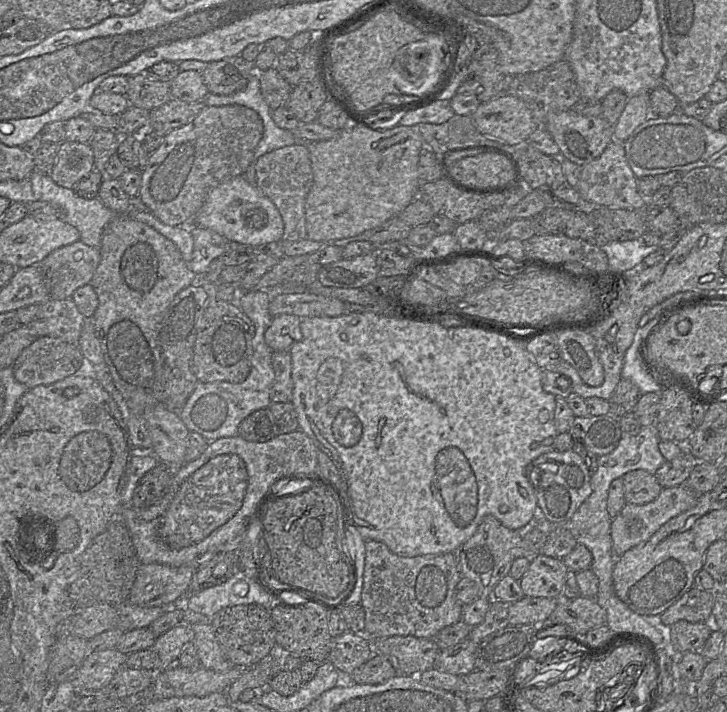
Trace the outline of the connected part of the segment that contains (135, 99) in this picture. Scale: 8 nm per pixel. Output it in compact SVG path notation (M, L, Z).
M146 74L129 77L126 97L130 105L149 111L173 99L170 82L152 80Z

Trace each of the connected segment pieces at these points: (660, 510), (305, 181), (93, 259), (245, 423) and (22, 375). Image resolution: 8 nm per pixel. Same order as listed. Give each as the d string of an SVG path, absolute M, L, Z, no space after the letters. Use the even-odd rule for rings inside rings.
M679 485L662 488L659 496L647 504L626 503L611 522L610 535L615 557L620 557L631 548L647 541L667 521L695 506L698 496L700 495L692 492L685 485Z
M295 143L262 155L256 163L257 188L277 207L284 223L282 241L307 239L305 201L313 185L308 143Z
M80 240L47 255L38 267L45 277L50 299L71 299L78 288L90 283L100 259L99 248Z
M263 408L253 412L241 422L237 435L252 442L266 442L279 434L271 411Z
M39 337L30 346L26 347L12 365L15 379L29 389L51 385L68 376L74 375L84 368L85 358L78 345L68 343L59 338Z

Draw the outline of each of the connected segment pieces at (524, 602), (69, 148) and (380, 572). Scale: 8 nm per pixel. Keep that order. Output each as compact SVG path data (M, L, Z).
M523 596L510 604L508 622L510 625L532 624L549 618L559 599Z
M65 140L58 146L50 176L57 185L72 189L94 169L94 152L90 144Z
M365 540L365 565L360 599L360 605L365 612L364 635L371 643L389 636L433 638L441 629L461 619L464 605L458 600L456 593L461 577L456 552L403 557L393 553L382 542Z

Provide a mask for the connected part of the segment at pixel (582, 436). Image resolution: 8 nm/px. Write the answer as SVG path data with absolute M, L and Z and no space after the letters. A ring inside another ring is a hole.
M610 414L575 416L568 432L587 451L602 456L613 451L621 439L619 418Z

